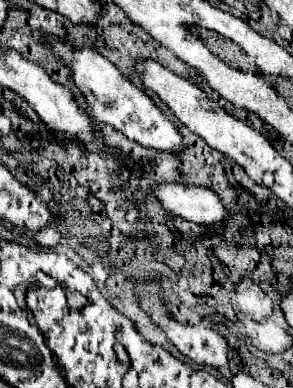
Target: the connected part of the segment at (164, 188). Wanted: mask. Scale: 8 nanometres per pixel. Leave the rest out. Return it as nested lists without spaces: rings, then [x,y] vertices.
[[[155,182],[153,194],[167,212],[173,212],[195,224],[219,226],[231,214],[221,198],[213,190],[203,186]]]

